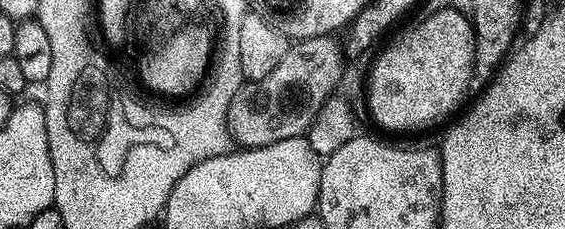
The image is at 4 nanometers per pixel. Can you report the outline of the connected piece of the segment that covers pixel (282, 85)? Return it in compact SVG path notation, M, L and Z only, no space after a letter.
M329 35L298 40L281 61L277 61L277 69L269 73L269 77L261 77L254 81L244 82L243 87L229 105L227 114L227 132L240 148L264 147L273 145L277 141L297 139L306 136L311 128L311 122L317 117L321 105L336 94L335 86L343 75L343 61L341 53L335 45L336 40Z

